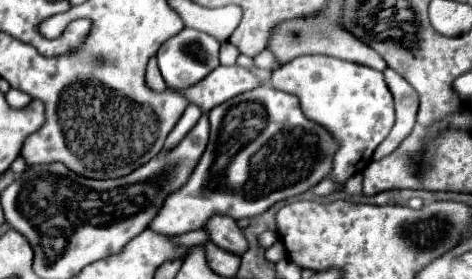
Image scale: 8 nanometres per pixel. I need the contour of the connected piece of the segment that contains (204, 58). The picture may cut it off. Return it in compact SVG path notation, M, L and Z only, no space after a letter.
M184 27L178 35L164 41L156 57L158 57L158 67L162 71L162 77L168 83L168 89L180 91L202 81L208 73L212 73L220 65L218 49L220 49L220 43L214 37L190 27Z

